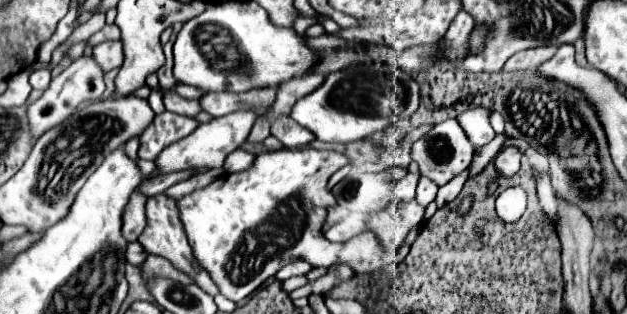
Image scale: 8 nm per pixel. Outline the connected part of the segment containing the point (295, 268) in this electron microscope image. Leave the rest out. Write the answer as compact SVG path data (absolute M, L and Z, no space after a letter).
M293 260L277 272L277 280L287 280L291 276L305 276L309 270L311 270L311 266L305 260Z

